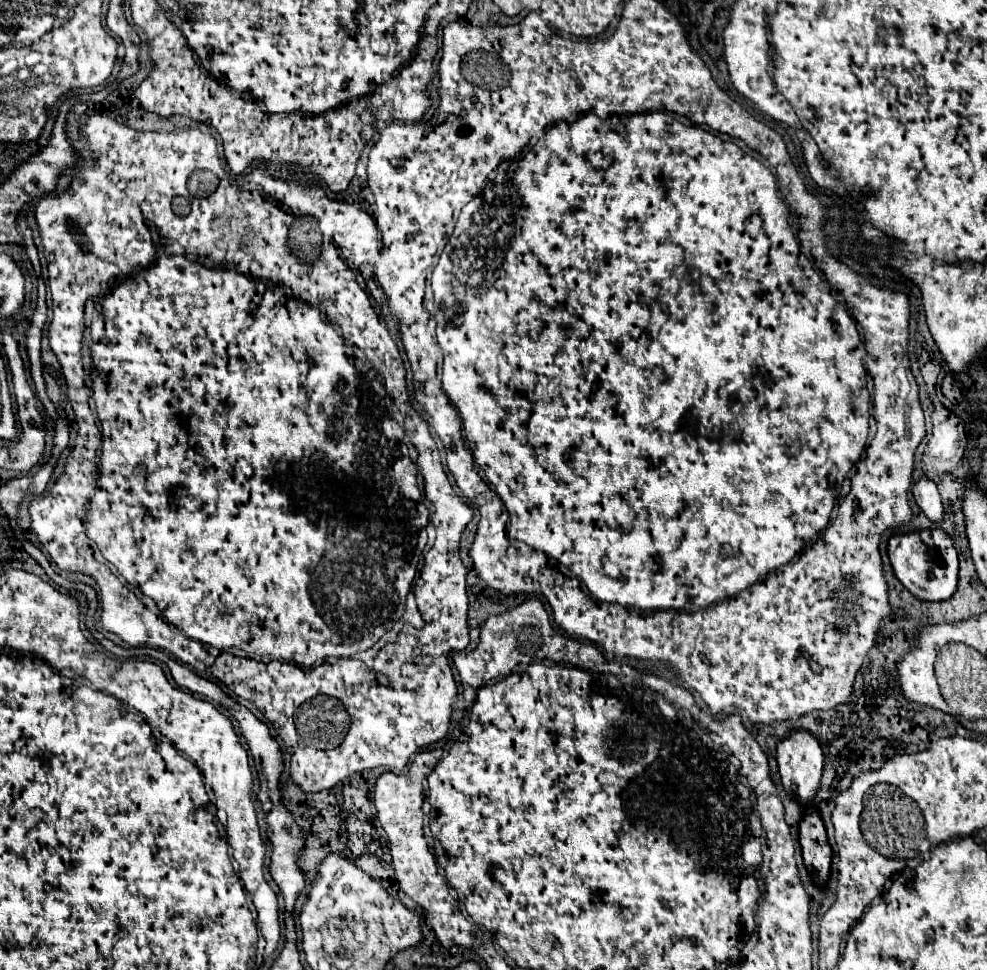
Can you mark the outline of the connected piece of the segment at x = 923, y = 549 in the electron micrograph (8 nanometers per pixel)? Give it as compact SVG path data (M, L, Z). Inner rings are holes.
M940 528L920 530L912 534L892 536L888 542L888 558L898 580L924 602L942 602L954 596L958 582L958 554L950 536Z

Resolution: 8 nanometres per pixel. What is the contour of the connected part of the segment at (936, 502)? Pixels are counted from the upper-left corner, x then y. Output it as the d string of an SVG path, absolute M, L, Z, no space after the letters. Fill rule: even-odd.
M922 478L914 490L912 490L918 506L922 508L922 512L930 518L932 524L940 526L942 524L942 518L944 518L944 508L942 508L942 498L938 494L938 488L932 480L928 478Z

